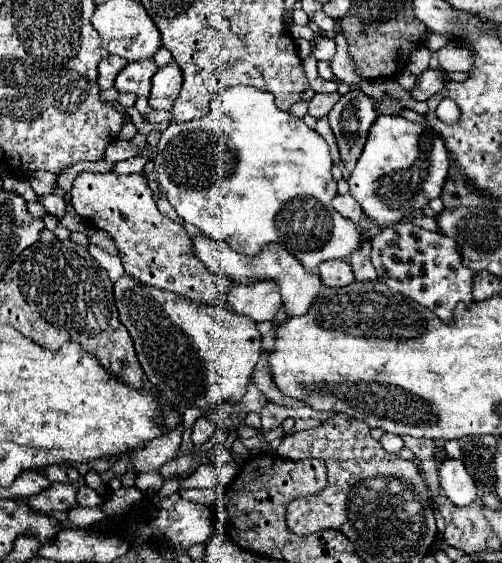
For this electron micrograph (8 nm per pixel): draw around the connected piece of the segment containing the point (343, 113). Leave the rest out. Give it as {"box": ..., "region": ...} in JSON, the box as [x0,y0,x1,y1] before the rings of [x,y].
{"box":[328,86,378,170],"region":[[[352,86],[350,92],[344,94],[328,112],[328,120],[338,140],[342,162],[348,170],[356,166],[368,130],[376,118],[378,114],[374,100],[366,96],[358,86]]]}

